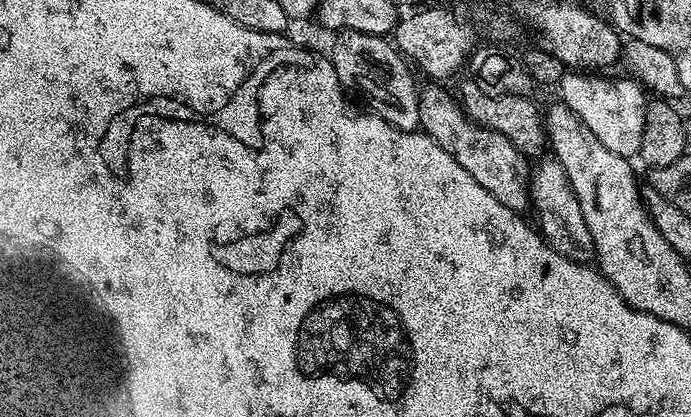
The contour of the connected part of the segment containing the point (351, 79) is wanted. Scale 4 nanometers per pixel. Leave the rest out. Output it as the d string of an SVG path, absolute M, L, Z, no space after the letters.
M342 32L333 40L336 41L332 44L330 59L345 89L352 91L353 88L358 95L365 96L369 104L367 107L396 128L401 128L404 132L417 131L420 128L420 93L418 83L416 84L415 78L408 73L409 61L382 36Z

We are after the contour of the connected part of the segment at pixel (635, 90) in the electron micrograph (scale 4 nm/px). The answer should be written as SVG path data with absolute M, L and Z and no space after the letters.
M588 70L565 71L558 85L559 99L598 137L602 146L614 150L614 154L635 157L642 146L642 126L646 92L635 79L623 80L612 74L593 74Z

